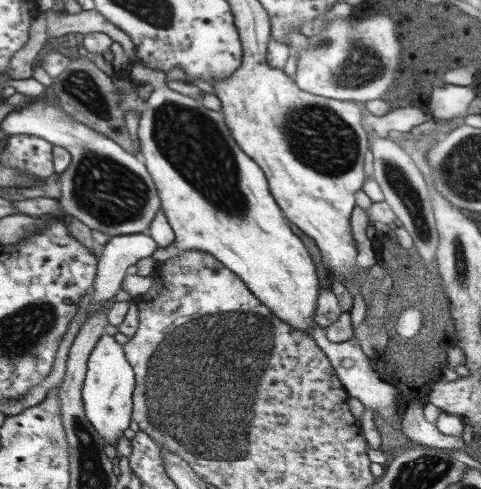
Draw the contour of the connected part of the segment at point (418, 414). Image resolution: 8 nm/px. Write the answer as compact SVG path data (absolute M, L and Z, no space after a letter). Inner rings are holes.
M422 402L410 403L406 408L404 418L401 421L401 433L406 436L411 446L460 449L465 443L462 436L448 436L438 430L434 421L428 421L425 417L428 405Z

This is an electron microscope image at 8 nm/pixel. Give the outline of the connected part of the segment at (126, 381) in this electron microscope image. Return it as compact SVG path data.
M102 335L96 343L96 347L88 356L87 373L82 387L82 400L84 410L97 433L105 440L105 443L116 446L122 432L130 426L130 414L132 412L132 395L137 385L135 372L132 372L132 364L124 356L122 344L110 335Z

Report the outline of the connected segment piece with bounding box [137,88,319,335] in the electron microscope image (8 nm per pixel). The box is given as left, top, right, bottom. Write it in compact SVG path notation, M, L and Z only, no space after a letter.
M160 88L148 97L137 132L141 148L139 156L155 181L162 200L162 212L175 233L174 243L152 257L164 261L184 251L206 252L240 277L244 285L277 317L309 335L315 324L314 314L319 298L316 266L302 240L286 224L283 210L276 204L271 192L268 176L260 164L239 147L224 114L205 107L198 99L170 88Z

